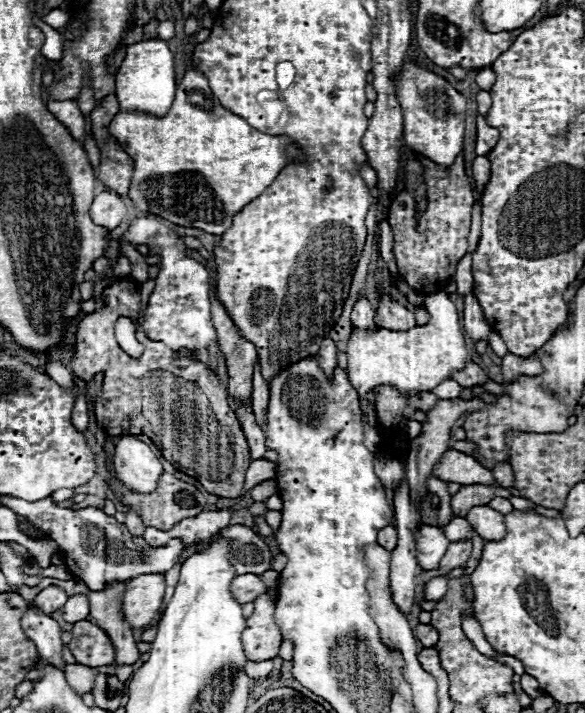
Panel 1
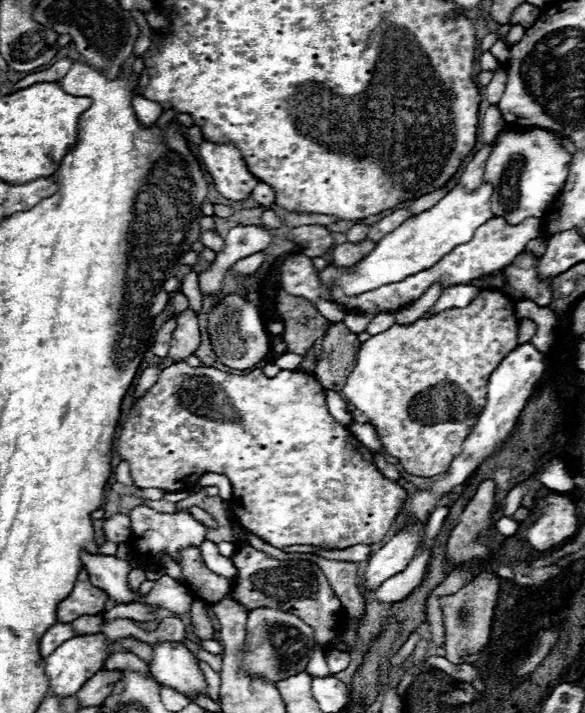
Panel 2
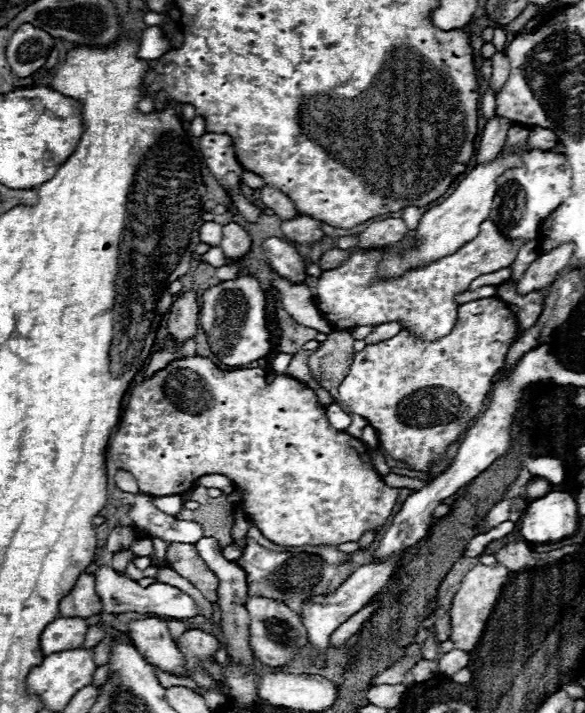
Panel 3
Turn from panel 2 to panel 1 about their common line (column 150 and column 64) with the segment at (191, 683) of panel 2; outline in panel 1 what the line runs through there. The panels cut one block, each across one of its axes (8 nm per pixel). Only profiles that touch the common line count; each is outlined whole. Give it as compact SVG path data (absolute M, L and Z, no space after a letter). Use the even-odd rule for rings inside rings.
M28 608L22 618L22 628L26 630L26 636L36 644L42 660L58 670L66 668L66 662L62 660L64 644L60 640L60 626L56 624L56 620L34 608Z

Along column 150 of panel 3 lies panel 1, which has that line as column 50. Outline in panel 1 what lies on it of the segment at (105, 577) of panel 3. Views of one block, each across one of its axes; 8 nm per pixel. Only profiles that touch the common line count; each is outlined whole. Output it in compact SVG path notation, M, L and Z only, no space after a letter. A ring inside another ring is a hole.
M46 586L32 602L30 606L44 612L44 614L52 614L56 610L60 610L68 600L68 594L64 592L64 588L60 586Z

